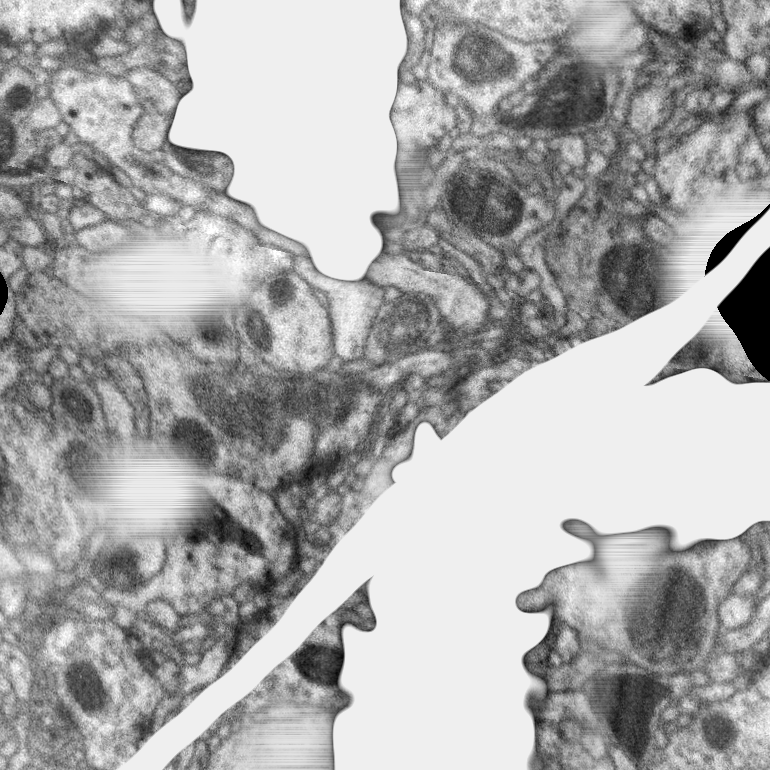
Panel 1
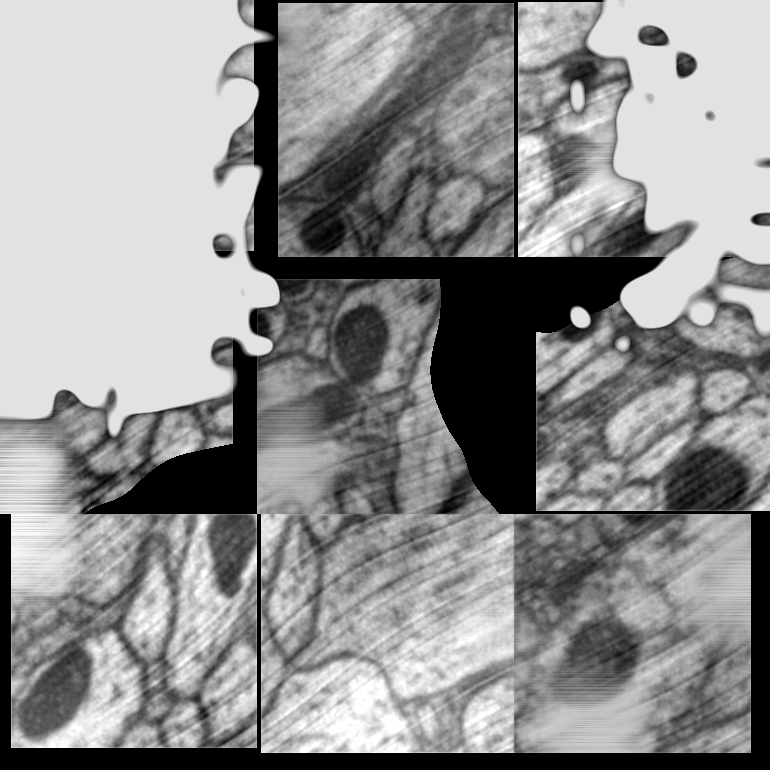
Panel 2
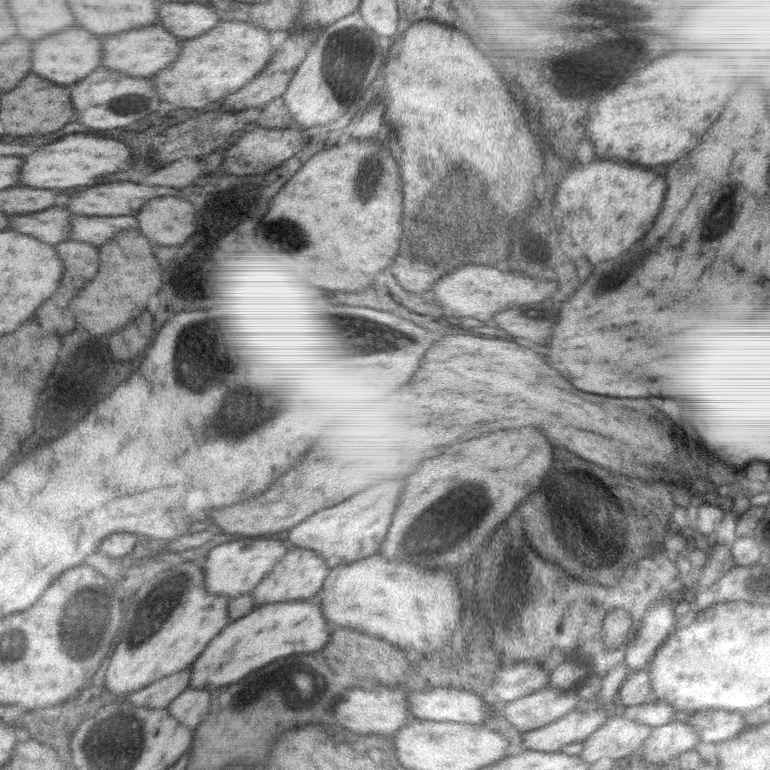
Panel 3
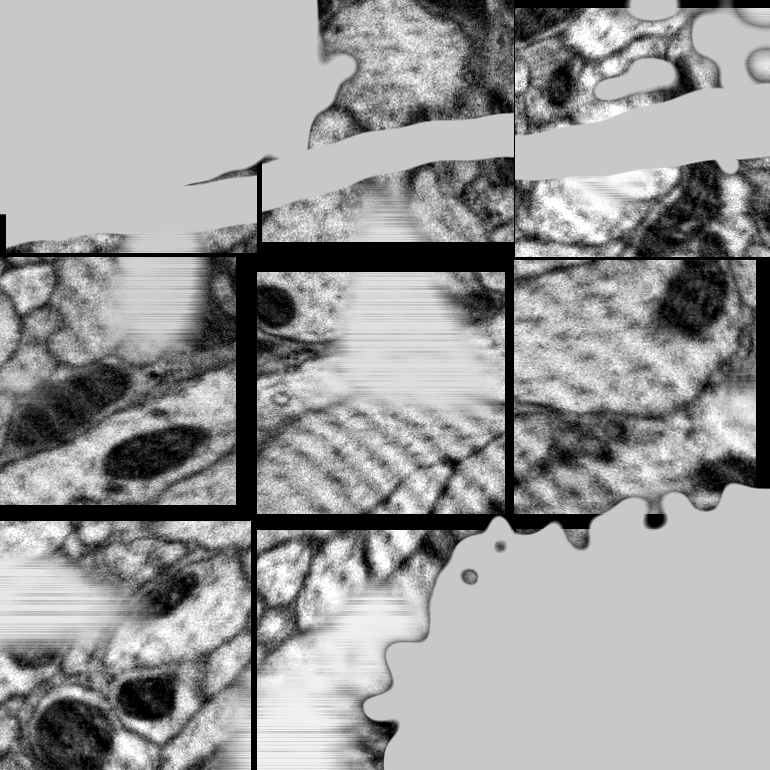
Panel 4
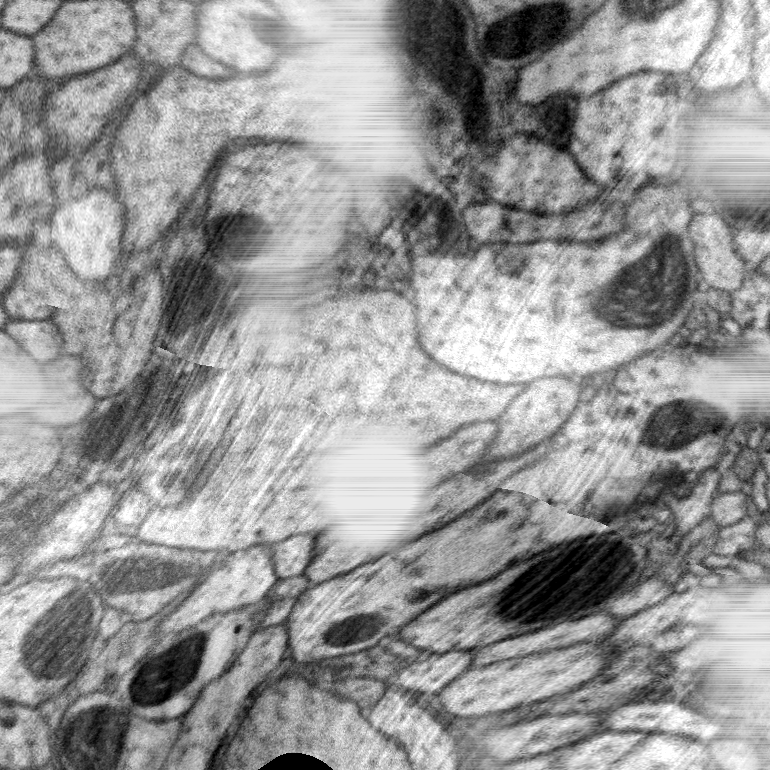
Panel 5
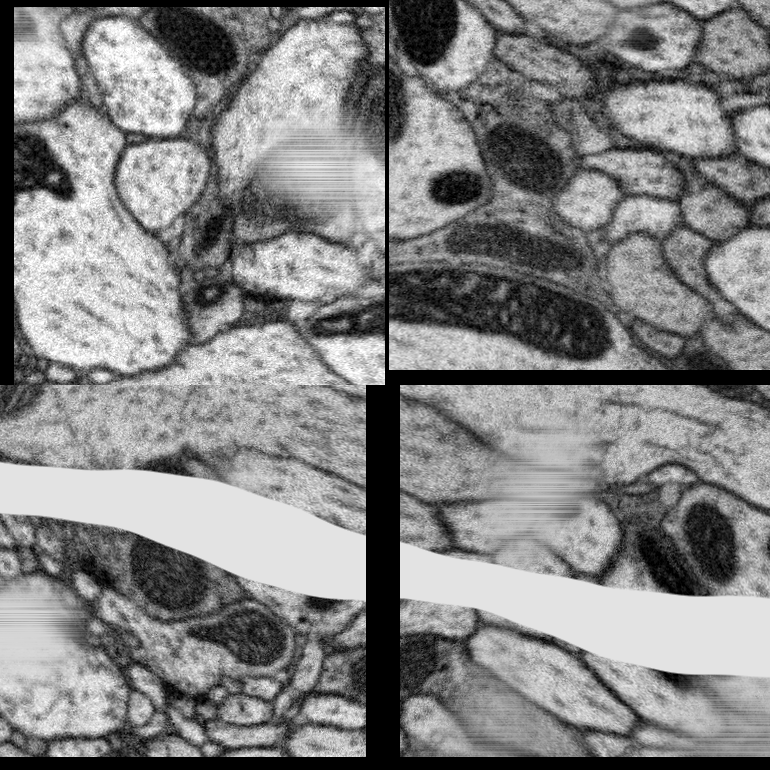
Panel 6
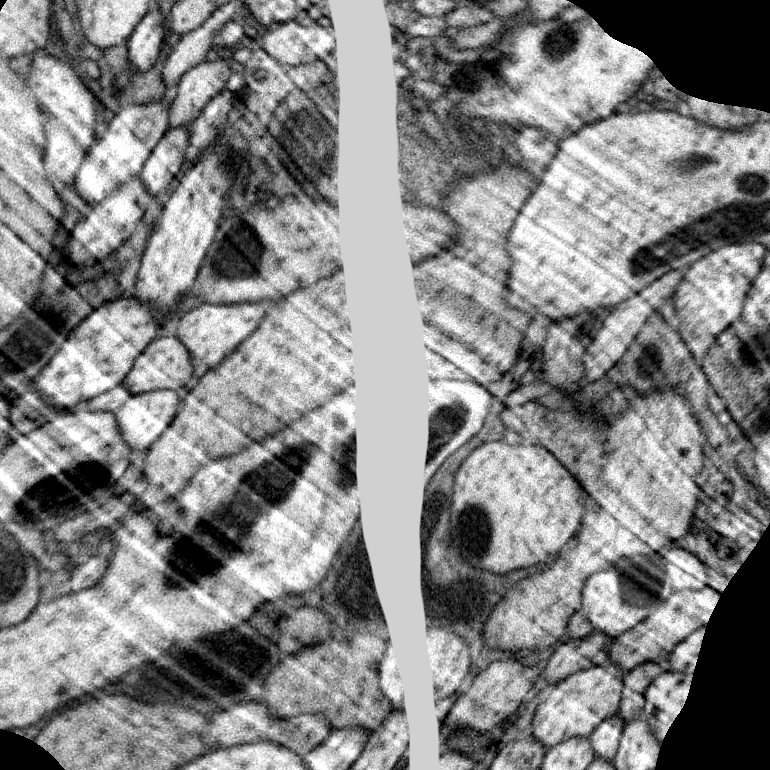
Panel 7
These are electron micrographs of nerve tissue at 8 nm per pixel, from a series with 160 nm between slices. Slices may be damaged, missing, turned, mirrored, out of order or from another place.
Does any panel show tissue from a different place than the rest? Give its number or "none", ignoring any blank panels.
1

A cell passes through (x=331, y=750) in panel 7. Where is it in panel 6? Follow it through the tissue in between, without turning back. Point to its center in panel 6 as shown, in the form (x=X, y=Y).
(x=652, y=218)

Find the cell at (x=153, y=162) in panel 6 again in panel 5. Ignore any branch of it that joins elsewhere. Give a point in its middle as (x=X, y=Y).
(x=523, y=173)

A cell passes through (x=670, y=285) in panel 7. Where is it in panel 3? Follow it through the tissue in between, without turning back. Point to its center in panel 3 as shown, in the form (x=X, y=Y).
(x=474, y=296)

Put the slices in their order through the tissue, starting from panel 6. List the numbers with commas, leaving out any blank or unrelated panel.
6, 3, 7, 4, 5, 2

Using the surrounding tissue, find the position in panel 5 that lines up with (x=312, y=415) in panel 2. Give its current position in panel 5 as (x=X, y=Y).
(x=128, y=568)

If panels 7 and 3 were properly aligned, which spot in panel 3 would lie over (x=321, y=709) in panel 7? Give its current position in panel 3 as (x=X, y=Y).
(x=90, y=268)

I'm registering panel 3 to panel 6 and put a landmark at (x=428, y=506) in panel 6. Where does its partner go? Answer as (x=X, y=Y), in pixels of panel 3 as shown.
(x=377, y=506)

